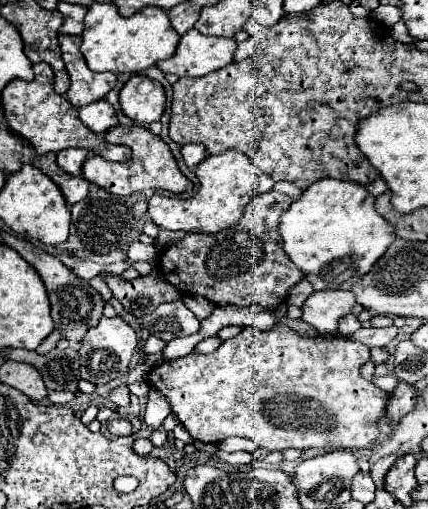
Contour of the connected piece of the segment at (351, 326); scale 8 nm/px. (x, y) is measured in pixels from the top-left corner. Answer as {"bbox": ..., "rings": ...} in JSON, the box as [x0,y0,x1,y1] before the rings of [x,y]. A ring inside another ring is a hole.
{"bbox":[338,314,362,336],"rings":[[[346,314],[346,316],[342,316],[340,322],[338,322],[338,334],[350,336],[350,334],[354,334],[360,326],[362,326],[362,324],[360,324],[360,320],[358,320],[354,314]]]}

